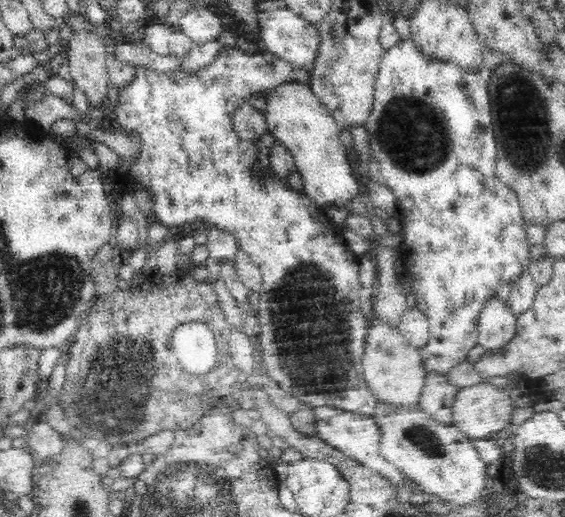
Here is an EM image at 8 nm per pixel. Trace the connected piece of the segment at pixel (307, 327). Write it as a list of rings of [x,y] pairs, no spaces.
[[[237,46],[222,47],[216,61],[207,64],[206,67],[200,67],[198,71],[184,71],[178,69],[176,71],[154,71],[153,68],[144,67],[143,65],[135,65],[134,77],[124,87],[119,89],[120,104],[116,109],[114,125],[117,129],[126,133],[127,137],[134,137],[134,142],[138,142],[138,153],[135,153],[135,159],[131,160],[130,173],[136,177],[136,181],[141,187],[146,188],[150,199],[152,199],[152,219],[169,227],[176,225],[186,225],[199,219],[204,219],[214,226],[215,229],[222,230],[226,234],[234,235],[238,240],[240,249],[250,257],[250,262],[261,269],[262,285],[261,297],[259,301],[258,319],[261,330],[259,331],[259,343],[263,352],[263,363],[269,374],[270,379],[275,380],[279,387],[290,393],[302,405],[310,408],[330,407],[341,411],[362,412],[372,414],[377,400],[368,388],[363,373],[362,359],[364,357],[366,345],[365,337],[367,334],[366,318],[360,311],[360,294],[361,281],[359,280],[360,256],[352,252],[346,245],[342,236],[344,226],[334,223],[324,212],[323,207],[316,201],[310,199],[304,191],[295,191],[290,187],[285,179],[276,175],[271,171],[270,166],[266,171],[263,169],[255,169],[254,164],[258,163],[258,148],[256,142],[250,140],[242,140],[234,131],[231,119],[234,110],[240,103],[250,99],[252,95],[260,93],[260,91],[268,91],[275,87],[284,85],[288,82],[305,82],[309,83],[311,74],[306,70],[296,70],[292,66],[287,65],[277,55],[266,52],[264,54],[249,53],[241,50]]]

